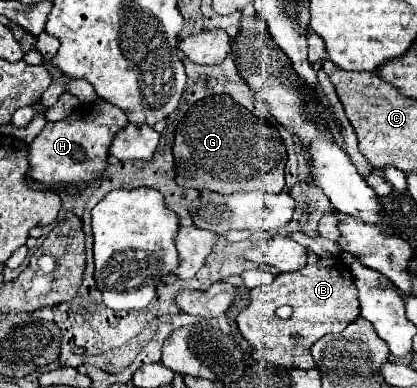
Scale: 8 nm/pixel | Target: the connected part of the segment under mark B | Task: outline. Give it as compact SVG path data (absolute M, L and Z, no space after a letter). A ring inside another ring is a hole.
M309 252L307 264L301 270L281 272L279 276L275 276L275 280L271 284L249 290L249 304L237 314L235 320L237 320L237 326L243 334L243 338L249 340L253 348L253 359L265 360L265 362L271 362L275 366L285 366L285 368L303 368L303 370L313 368L315 362L311 358L309 348L325 334L341 332L359 318L359 300L355 298L355 286L351 286L351 278L343 278L341 272L343 272L343 266L341 266L339 256L321 258L315 252ZM281 304L293 306L293 316L289 320L281 320L275 316L275 308L279 308Z

